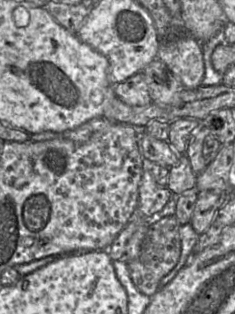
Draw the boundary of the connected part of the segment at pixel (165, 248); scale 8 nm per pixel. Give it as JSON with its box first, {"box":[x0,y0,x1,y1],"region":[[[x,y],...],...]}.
{"box":[127,215,181,297],"region":[[[174,215],[148,219],[148,232],[139,255],[127,263],[130,277],[135,287],[144,295],[152,297],[159,290],[160,280],[177,264],[181,251],[180,224]]]}

